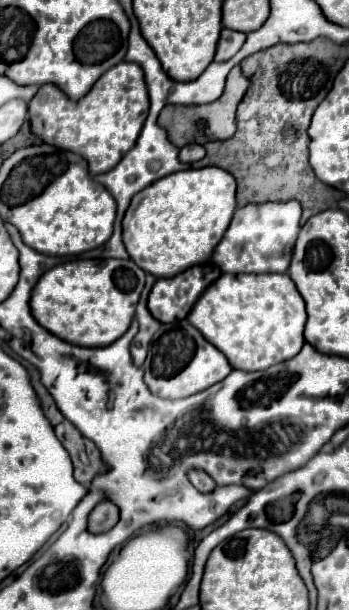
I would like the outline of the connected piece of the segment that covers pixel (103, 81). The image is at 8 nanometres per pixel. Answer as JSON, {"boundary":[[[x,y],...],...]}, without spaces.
{"boundary":[[[120,62],[94,84],[82,100],[70,100],[58,86],[44,84],[28,104],[32,132],[62,150],[74,150],[88,160],[92,176],[112,170],[136,142],[148,116],[148,88],[144,72],[134,62]]]}

